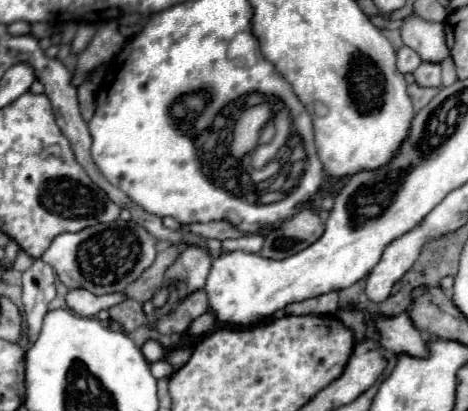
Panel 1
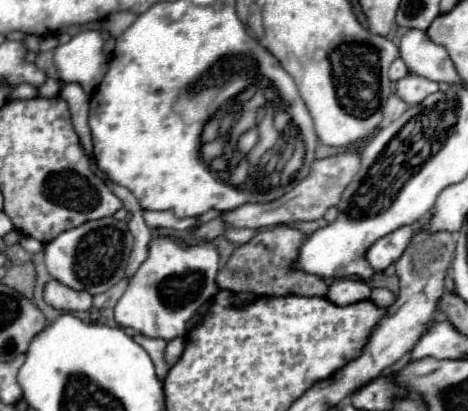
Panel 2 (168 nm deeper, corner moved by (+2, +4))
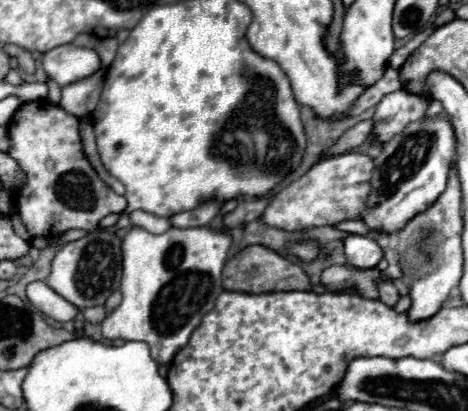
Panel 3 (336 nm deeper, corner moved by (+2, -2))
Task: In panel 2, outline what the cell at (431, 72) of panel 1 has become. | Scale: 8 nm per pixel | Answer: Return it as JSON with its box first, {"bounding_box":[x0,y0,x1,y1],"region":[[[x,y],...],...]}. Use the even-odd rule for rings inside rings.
{"bounding_box":[397,74,439,106],"region":[[[407,74],[405,78],[397,82],[397,94],[411,106],[423,102],[429,94],[437,90],[439,90],[437,82],[429,82],[427,78],[421,78],[419,74]]]}

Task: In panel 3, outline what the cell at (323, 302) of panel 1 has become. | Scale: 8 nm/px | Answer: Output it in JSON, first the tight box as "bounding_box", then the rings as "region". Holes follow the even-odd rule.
{"bounding_box":[223,246,311,294],"region":[[[247,246],[225,264],[223,288],[233,292],[263,294],[263,292],[283,292],[283,290],[311,290],[311,284],[301,266],[289,262],[287,258],[279,256],[277,252],[265,246]]]}

